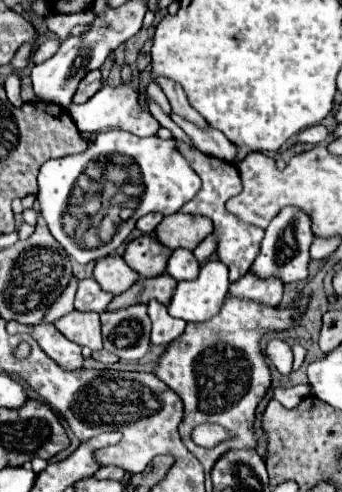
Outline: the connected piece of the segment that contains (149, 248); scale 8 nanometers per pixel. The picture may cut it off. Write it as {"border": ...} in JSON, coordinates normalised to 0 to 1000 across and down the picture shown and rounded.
{"border":[[[415,478],[368,498],[363,530],[409,563],[462,563],[480,555],[497,514],[503,510],[491,502],[462,502],[462,486],[450,478]]]}

